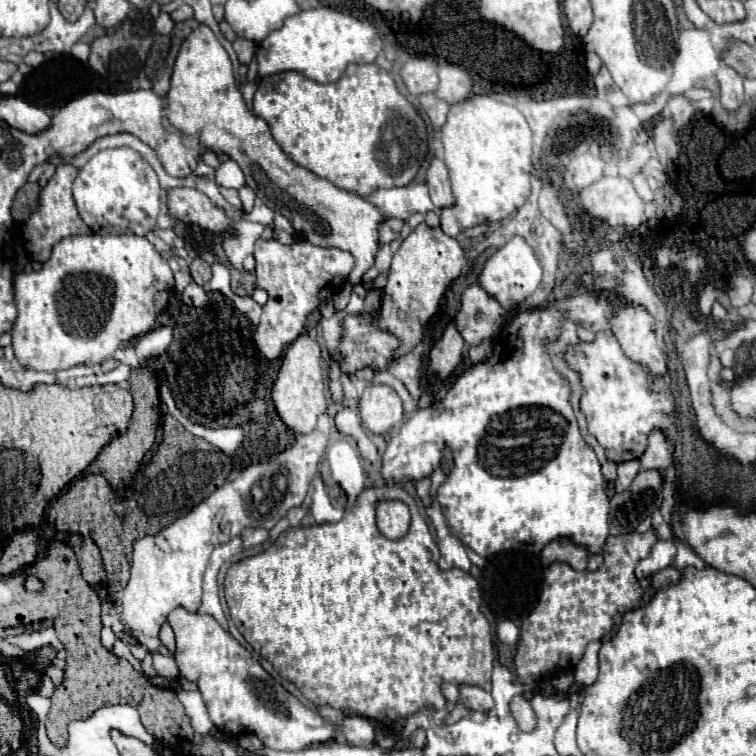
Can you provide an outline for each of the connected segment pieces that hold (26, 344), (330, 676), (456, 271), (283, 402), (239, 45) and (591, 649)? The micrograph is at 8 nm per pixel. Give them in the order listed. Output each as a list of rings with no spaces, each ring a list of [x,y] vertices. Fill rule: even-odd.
[[[85,234],[85,236],[69,236],[63,238],[61,242],[57,242],[57,246],[53,246],[53,254],[51,258],[43,264],[43,268],[39,272],[21,272],[15,276],[13,280],[13,288],[15,288],[15,302],[17,302],[17,320],[13,324],[13,350],[17,360],[33,370],[43,370],[43,372],[57,372],[57,370],[67,370],[73,366],[95,366],[101,364],[103,360],[107,360],[121,344],[147,334],[149,330],[153,330],[157,316],[169,306],[171,298],[173,298],[173,290],[175,290],[175,278],[173,278],[173,270],[169,268],[169,262],[155,250],[155,246],[145,238],[145,236],[135,236],[135,234],[121,234],[121,236],[101,236],[101,234]]]
[[[385,484],[385,486],[379,486],[379,488],[365,488],[359,494],[355,506],[351,510],[347,510],[345,516],[337,524],[333,524],[333,526],[313,524],[313,526],[305,526],[305,528],[303,526],[289,528],[277,538],[277,544],[273,542],[273,546],[269,546],[265,552],[249,556],[249,558],[233,564],[225,574],[225,598],[227,604],[229,604],[231,620],[235,622],[237,630],[243,634],[243,638],[253,646],[255,652],[259,652],[265,660],[269,660],[273,664],[275,672],[281,678],[293,682],[309,702],[313,702],[315,706],[327,704],[327,706],[337,708],[337,710],[349,708],[355,714],[375,718],[389,728],[393,720],[407,718],[409,714],[417,712],[423,706],[431,706],[435,710],[443,708],[445,698],[441,694],[441,682],[445,682],[445,680],[453,682],[453,684],[463,684],[463,682],[465,684],[475,684],[475,686],[481,686],[485,690],[491,688],[491,670],[493,670],[495,650],[493,650],[491,626],[489,626],[487,618],[483,616],[483,612],[479,610],[481,608],[479,582],[475,578],[471,578],[471,574],[467,574],[467,578],[457,578],[459,576],[457,572],[447,574],[447,572],[439,570],[437,560],[439,560],[439,548],[433,542],[433,536],[429,534],[429,528],[419,514],[415,498],[409,496],[397,484]],[[383,498],[399,498],[411,508],[411,528],[399,540],[385,538],[375,524],[373,510],[375,510],[377,500],[383,500]]]
[[[419,224],[393,254],[387,286],[383,288],[381,308],[373,320],[377,330],[385,330],[399,340],[395,358],[409,354],[425,334],[431,318],[441,310],[443,296],[449,284],[461,274],[465,264],[463,248],[455,238],[445,236],[441,230],[433,230],[427,224]]]
[[[301,334],[287,350],[281,370],[277,374],[275,386],[273,386],[273,402],[281,416],[281,420],[295,432],[307,434],[315,428],[319,414],[327,410],[327,374],[323,370],[323,358],[321,358],[321,346],[317,340],[309,338],[307,334]]]
[[[237,38],[237,40],[233,42],[233,48],[235,48],[235,52],[237,52],[237,56],[239,56],[239,60],[241,60],[243,64],[249,64],[249,62],[251,62],[253,52],[255,52],[255,44],[253,44],[251,40]]]
[[[591,642],[585,650],[585,656],[581,658],[581,662],[575,668],[575,680],[583,686],[589,686],[597,680],[599,668],[597,668],[597,652],[601,648],[601,642]]]

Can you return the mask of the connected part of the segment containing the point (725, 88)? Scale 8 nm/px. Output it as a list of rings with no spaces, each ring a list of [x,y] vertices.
[[[721,66],[717,72],[719,88],[721,88],[721,104],[723,108],[733,114],[743,104],[743,78],[731,70],[729,66]]]

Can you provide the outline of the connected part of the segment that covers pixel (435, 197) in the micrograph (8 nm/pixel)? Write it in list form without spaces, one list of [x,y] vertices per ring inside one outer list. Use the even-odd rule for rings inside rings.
[[[433,158],[431,162],[431,168],[427,172],[427,188],[429,188],[429,196],[435,208],[453,206],[453,190],[451,190],[451,182],[447,176],[447,168],[443,160],[439,158]]]

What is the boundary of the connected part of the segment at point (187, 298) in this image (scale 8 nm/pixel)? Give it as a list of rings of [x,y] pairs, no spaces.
[[[191,282],[191,284],[183,290],[181,300],[183,300],[187,306],[206,307],[209,305],[209,298],[207,298],[205,290],[203,290],[201,286],[197,286],[195,282]]]

